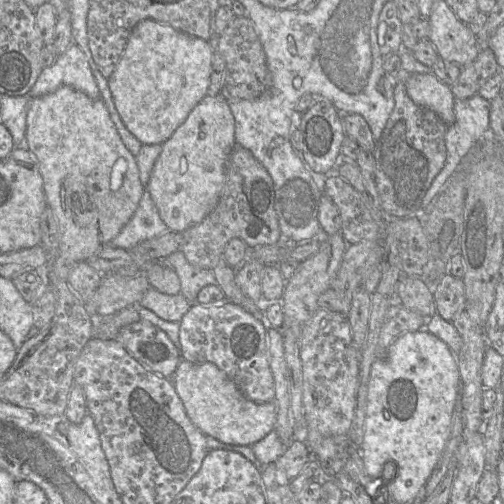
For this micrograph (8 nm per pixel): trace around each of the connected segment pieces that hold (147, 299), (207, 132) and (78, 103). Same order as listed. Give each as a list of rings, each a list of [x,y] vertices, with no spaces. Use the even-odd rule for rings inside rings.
[[[150,287],[138,304],[164,320],[176,322],[182,319],[192,303],[181,293],[168,295]]]
[[[206,95],[162,144],[149,180],[149,192],[167,228],[181,233],[199,224],[217,205],[226,164],[235,142],[234,117],[227,100]]]
[[[65,85],[47,95],[30,98],[24,146],[37,161],[46,202],[59,227],[58,253],[55,257],[49,256],[47,267],[51,267],[58,278],[65,280],[77,263],[86,262],[110,244],[134,215],[143,193],[136,157],[122,142],[102,98],[92,99]]]

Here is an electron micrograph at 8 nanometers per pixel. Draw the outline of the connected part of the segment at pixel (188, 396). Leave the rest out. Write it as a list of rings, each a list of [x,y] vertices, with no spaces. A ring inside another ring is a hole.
[[[181,359],[171,380],[189,419],[204,435],[225,444],[252,446],[274,429],[277,415],[275,400],[268,403],[249,400],[213,363],[193,363]]]

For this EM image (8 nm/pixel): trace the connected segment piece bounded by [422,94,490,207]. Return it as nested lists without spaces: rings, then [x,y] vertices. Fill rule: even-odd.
[[[476,94],[468,99],[454,99],[455,122],[445,133],[446,160],[427,190],[422,207],[430,204],[462,157],[484,135],[490,133],[490,101]]]

